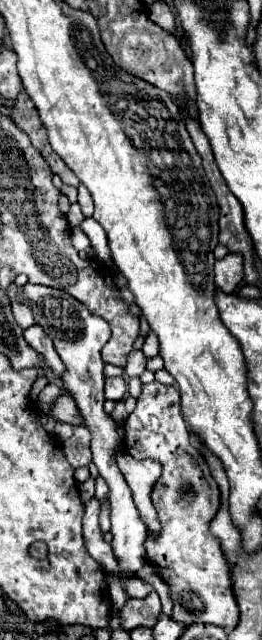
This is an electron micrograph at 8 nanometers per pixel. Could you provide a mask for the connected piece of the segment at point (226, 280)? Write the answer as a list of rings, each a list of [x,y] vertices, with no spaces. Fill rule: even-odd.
[[[228,254],[226,258],[216,262],[216,286],[226,292],[234,294],[244,280],[244,258],[242,254]]]

